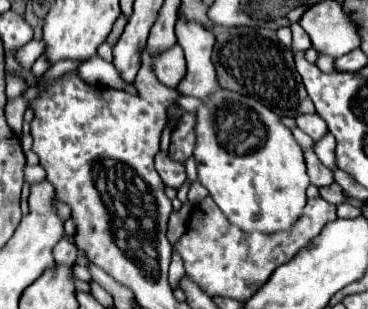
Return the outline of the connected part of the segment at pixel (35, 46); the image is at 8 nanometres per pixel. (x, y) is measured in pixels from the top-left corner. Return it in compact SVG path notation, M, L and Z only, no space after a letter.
M32 40L32 42L28 42L28 44L18 52L18 60L20 60L26 68L32 68L32 64L36 62L38 56L42 56L42 40Z

